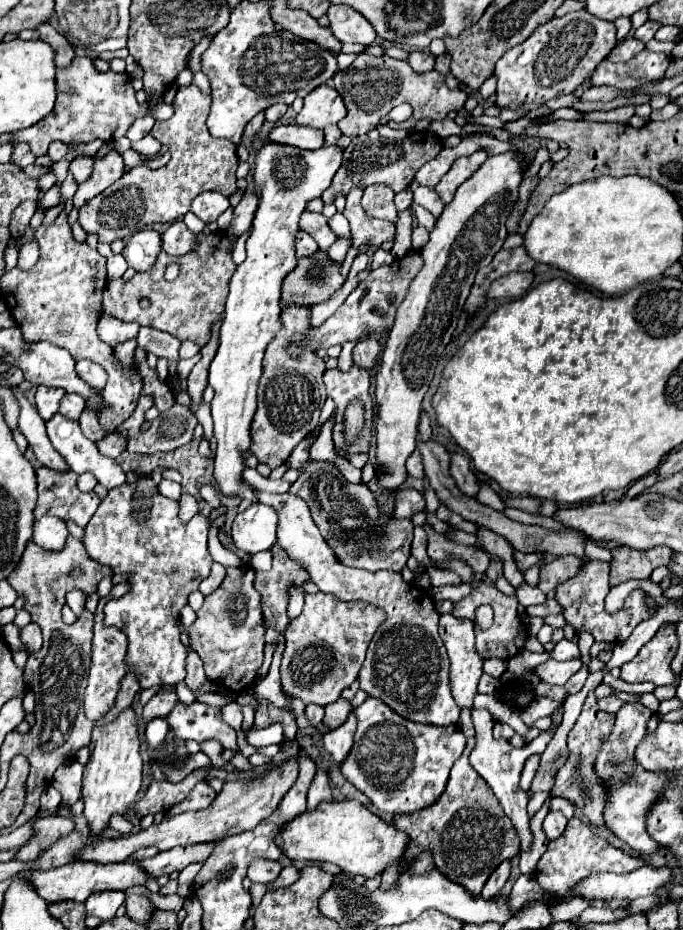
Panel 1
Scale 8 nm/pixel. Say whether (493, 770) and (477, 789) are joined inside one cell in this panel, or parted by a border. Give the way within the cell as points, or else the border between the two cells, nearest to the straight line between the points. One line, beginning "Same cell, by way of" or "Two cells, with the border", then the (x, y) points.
Two cells, with the border (476, 736), (476, 744), (470, 755), (471, 766), (491, 787), (492, 793), (499, 800), (505, 814), (511, 819), (517, 836), (520, 838), (520, 853)

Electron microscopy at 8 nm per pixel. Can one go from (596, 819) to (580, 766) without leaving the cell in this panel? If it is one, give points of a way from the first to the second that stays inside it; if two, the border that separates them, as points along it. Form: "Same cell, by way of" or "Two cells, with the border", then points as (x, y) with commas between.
Same cell, by way of (592, 792)

